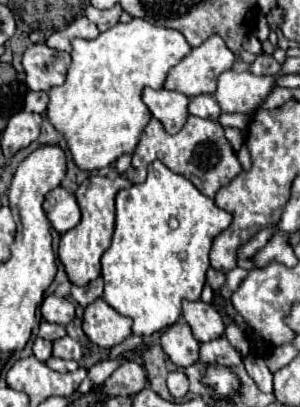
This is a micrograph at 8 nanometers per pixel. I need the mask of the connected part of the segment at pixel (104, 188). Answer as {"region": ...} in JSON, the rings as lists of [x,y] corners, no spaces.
{"region":[[[90,176],[86,178],[80,188],[76,190],[76,200],[82,210],[82,220],[76,228],[62,234],[58,258],[64,264],[64,270],[74,286],[86,286],[86,282],[92,282],[100,276],[100,258],[104,250],[108,250],[114,234],[114,196],[118,190],[130,186],[130,180],[118,176],[118,178],[106,178],[106,176]]]}

